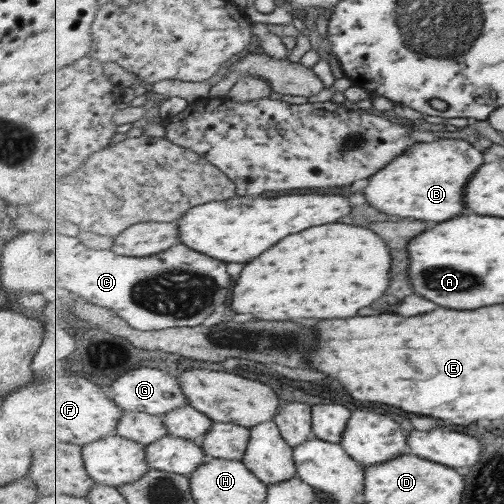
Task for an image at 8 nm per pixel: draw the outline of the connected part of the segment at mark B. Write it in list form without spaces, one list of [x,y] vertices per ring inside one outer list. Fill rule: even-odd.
[[[468,140],[415,143],[405,151],[405,156],[397,156],[397,160],[389,163],[389,168],[381,168],[377,176],[370,177],[371,182],[363,194],[373,208],[385,214],[445,222],[463,214],[463,188],[484,162],[483,151],[477,150]]]

